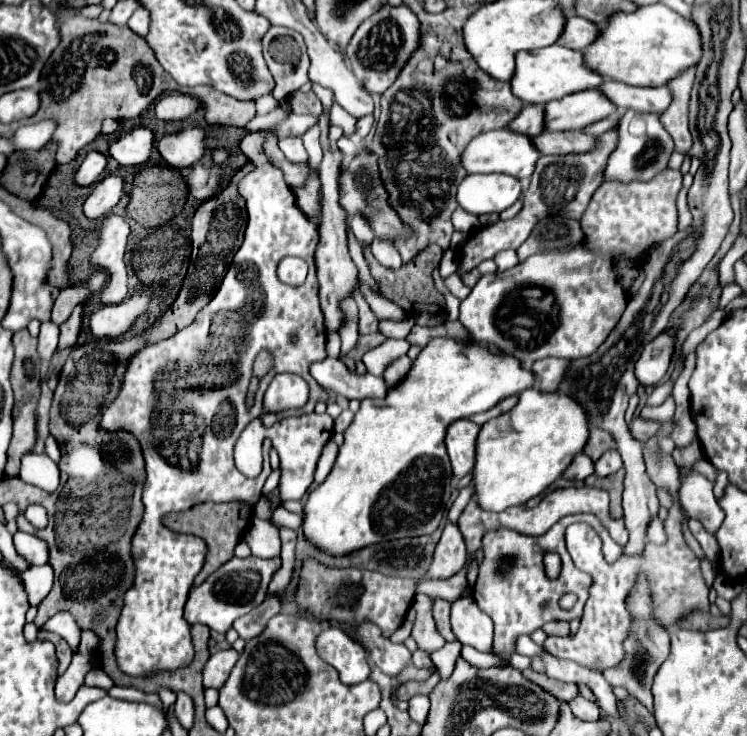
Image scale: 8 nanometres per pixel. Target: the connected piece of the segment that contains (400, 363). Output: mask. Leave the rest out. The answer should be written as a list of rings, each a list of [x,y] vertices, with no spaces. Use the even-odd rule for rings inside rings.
[[[403,355],[403,357],[395,359],[393,363],[389,363],[389,365],[387,365],[387,369],[385,369],[385,373],[383,373],[385,383],[387,383],[389,387],[397,385],[397,383],[401,381],[401,377],[409,371],[409,367],[411,367],[411,359],[409,359],[407,355]]]

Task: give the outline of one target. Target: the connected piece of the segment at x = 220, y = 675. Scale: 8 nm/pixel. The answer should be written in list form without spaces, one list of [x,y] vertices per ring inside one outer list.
[[[233,647],[213,653],[203,667],[203,687],[221,689],[233,669],[233,665],[237,663],[237,659],[239,659],[239,653]]]

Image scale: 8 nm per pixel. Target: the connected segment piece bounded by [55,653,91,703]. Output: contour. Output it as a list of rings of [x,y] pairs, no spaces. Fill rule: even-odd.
[[[75,653],[71,665],[67,667],[67,671],[55,683],[55,697],[57,697],[57,701],[69,703],[75,697],[77,689],[83,685],[85,673],[89,669],[91,669],[89,657],[87,655],[81,655],[81,653]]]

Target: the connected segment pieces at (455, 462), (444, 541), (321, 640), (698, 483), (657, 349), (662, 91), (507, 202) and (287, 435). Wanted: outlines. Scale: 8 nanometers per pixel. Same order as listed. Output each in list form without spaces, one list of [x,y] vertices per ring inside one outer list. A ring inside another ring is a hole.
[[[457,419],[447,427],[445,447],[449,451],[449,461],[453,467],[453,477],[461,479],[463,475],[471,473],[475,461],[475,439],[481,425],[469,419]]]
[[[447,521],[443,535],[435,547],[433,563],[427,575],[421,577],[421,581],[423,579],[447,579],[455,575],[463,567],[465,555],[467,555],[467,549],[465,549],[465,541],[463,541],[459,527]]]
[[[325,627],[315,641],[319,657],[335,667],[345,685],[357,685],[369,679],[369,659],[361,645],[357,645],[349,635],[337,627]]]
[[[693,467],[679,473],[679,503],[689,517],[699,519],[709,533],[713,533],[725,517],[713,495],[713,483],[699,471],[693,471]]]
[[[663,333],[643,347],[643,353],[635,363],[635,377],[639,385],[647,387],[647,385],[661,383],[661,379],[669,371],[673,343],[675,343],[673,335]]]
[[[603,81],[599,91],[619,111],[641,111],[641,113],[663,113],[671,103],[671,93],[665,85],[661,87],[631,87],[617,81]]]
[[[467,175],[457,187],[457,203],[473,215],[501,213],[517,201],[519,193],[519,181],[509,175]]]
[[[309,413],[309,415],[301,415],[301,417],[287,417],[267,429],[267,435],[279,453],[281,479],[279,479],[277,489],[279,489],[281,503],[291,501],[291,499],[301,499],[305,495],[305,491],[313,483],[313,471],[315,471],[317,459],[321,455],[321,449],[331,439],[331,433],[333,433],[333,419],[327,413],[323,413],[323,415]]]

